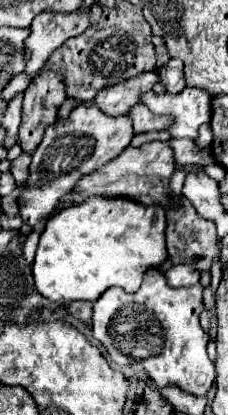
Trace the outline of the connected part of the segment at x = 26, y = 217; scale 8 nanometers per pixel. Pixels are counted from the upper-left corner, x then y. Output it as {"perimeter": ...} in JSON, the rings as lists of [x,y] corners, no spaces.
{"perimeter":[[[77,104],[69,118],[57,120],[45,130],[43,142],[33,152],[31,174],[29,180],[21,186],[19,196],[19,212],[21,220],[29,226],[35,226],[43,218],[47,218],[57,206],[61,196],[69,194],[77,180],[85,174],[91,174],[101,164],[107,164],[115,156],[119,156],[133,140],[135,132],[129,116],[107,116],[97,104]]]}

